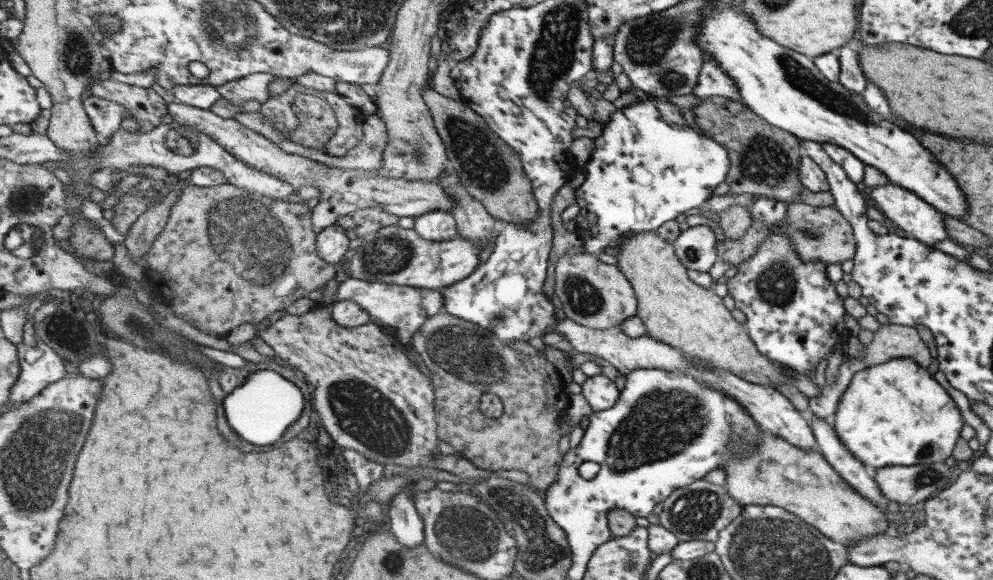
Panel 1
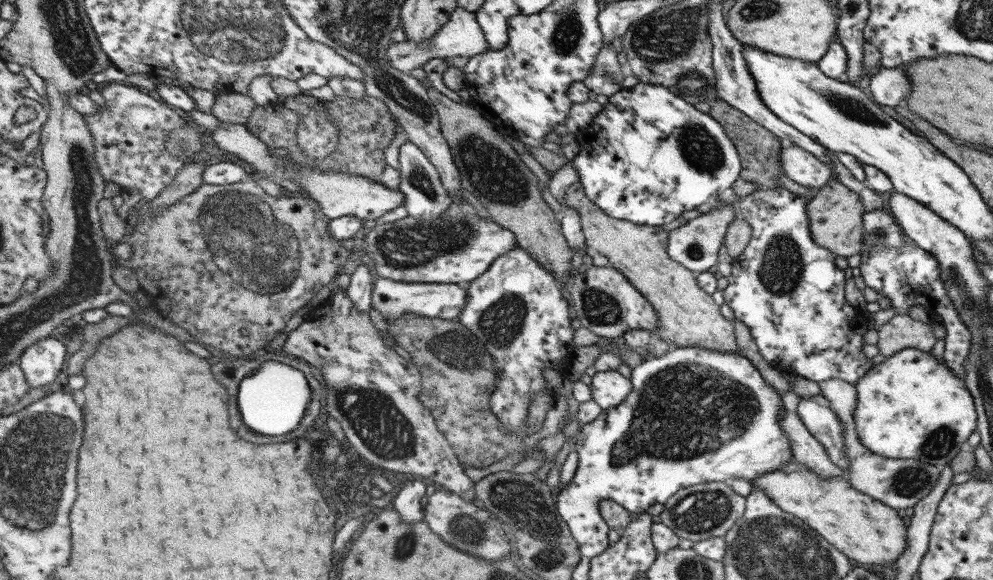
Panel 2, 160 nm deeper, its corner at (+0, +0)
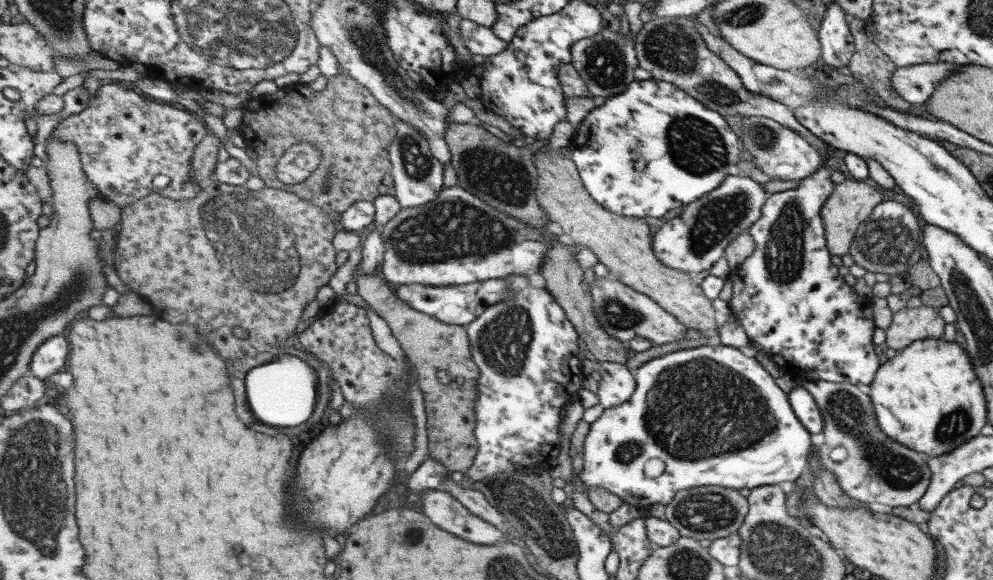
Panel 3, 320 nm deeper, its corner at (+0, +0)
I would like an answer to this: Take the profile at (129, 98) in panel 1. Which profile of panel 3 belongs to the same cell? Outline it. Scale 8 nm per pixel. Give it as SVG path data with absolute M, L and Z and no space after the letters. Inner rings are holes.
M105 84L93 95L89 106L79 114L72 114L64 118L51 134L51 138L68 140L77 145L80 157L88 179L96 184L100 191L100 199L114 202L117 206L125 209L126 206L135 201L149 196L159 194L177 200L190 200L199 195L205 184L196 183L192 179L192 160L196 154L197 144L205 138L208 127L199 122L199 116L195 118L189 112L183 112L179 108L173 108L170 104L159 104L147 97L115 86ZM164 174L170 178L170 183L163 188L155 186L155 176Z

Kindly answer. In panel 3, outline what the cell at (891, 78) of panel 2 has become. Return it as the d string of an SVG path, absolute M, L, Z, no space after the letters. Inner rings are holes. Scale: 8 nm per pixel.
M919 64L904 68L895 68L891 75L891 88L895 95L911 104L925 102L933 88L947 76L957 70L953 64Z

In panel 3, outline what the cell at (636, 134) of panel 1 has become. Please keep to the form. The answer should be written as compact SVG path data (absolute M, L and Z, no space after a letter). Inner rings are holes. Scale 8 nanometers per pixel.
M656 79L639 80L631 82L627 89L621 94L605 100L602 106L595 108L583 120L583 124L577 130L575 140L570 147L569 156L576 162L580 175L584 180L586 189L591 194L592 198L599 202L606 210L615 214L626 217L649 218L662 217L665 213L672 214L685 204L703 197L703 194L709 194L727 175L733 175L738 172L735 164L740 160L737 151L741 149L740 142L736 135L731 131L728 124L717 111L705 108L703 104L699 104L697 100L693 100L691 96L687 96L685 92L681 92L679 87L676 87L673 82L657 81Z

